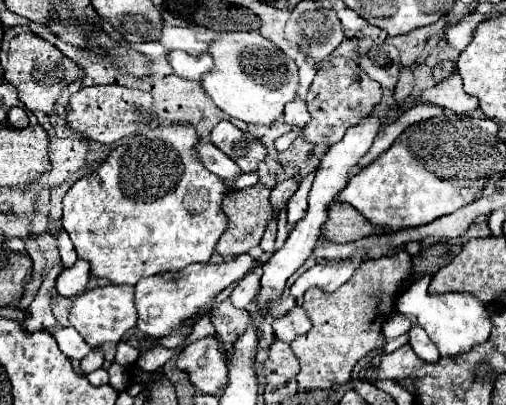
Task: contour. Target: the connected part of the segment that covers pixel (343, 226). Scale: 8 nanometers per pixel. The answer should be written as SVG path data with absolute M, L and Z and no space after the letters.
M332 202L328 206L328 218L322 226L320 238L334 244L346 244L366 238L370 234L378 234L378 230L370 222L366 222L358 210L340 202Z

